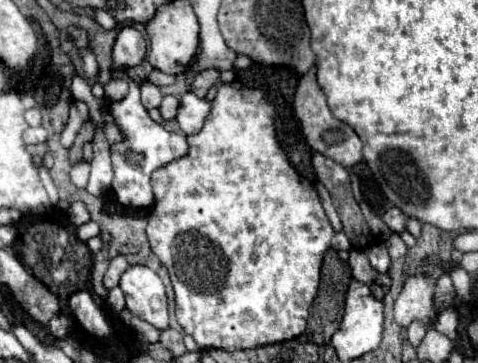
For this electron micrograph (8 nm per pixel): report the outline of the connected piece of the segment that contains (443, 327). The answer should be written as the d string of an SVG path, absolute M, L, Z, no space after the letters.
M449 307L440 313L434 323L434 326L437 331L441 331L441 333L455 342L458 337L458 323L459 317L456 309Z

